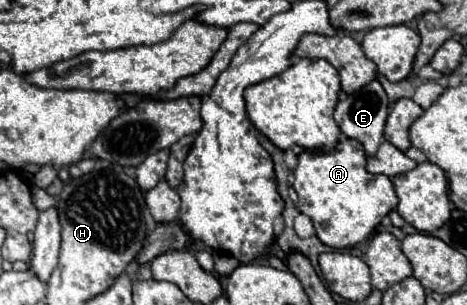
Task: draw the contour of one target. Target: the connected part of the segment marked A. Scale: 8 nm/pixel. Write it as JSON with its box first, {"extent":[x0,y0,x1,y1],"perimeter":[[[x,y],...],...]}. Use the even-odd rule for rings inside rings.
{"extent":[292,140,398,249],"perimeter":[[[341,140],[330,153],[304,150],[298,155],[292,187],[298,193],[298,209],[314,223],[316,237],[334,249],[352,247],[372,235],[380,221],[398,205],[394,185],[386,175],[366,171],[366,153],[358,141]]]}

